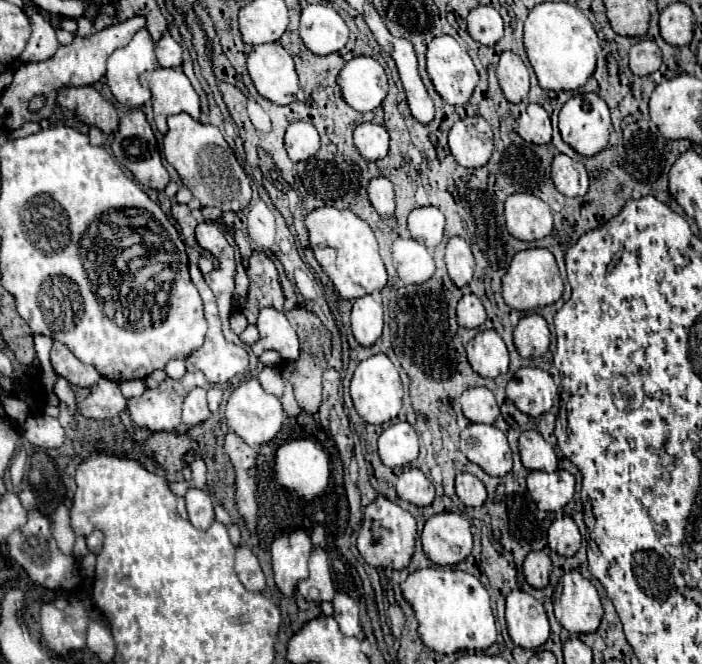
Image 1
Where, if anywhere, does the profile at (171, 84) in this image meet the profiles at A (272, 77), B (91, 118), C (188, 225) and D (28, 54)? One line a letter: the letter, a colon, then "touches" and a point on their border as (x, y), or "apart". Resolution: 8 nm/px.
A: apart
B: apart
C: apart
D: apart

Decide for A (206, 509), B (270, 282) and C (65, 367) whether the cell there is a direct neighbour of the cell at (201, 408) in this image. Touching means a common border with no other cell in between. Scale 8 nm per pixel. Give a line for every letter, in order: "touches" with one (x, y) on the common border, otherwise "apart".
A: apart
B: apart
C: apart

